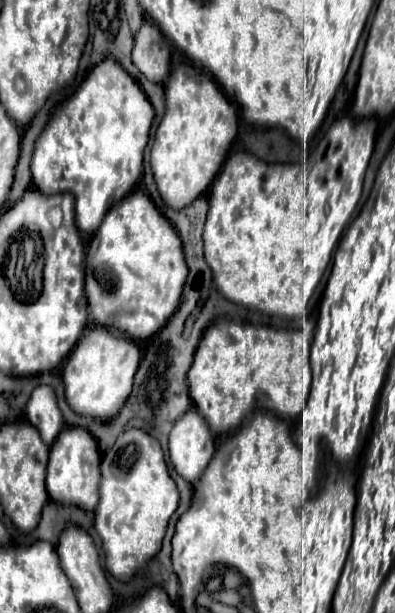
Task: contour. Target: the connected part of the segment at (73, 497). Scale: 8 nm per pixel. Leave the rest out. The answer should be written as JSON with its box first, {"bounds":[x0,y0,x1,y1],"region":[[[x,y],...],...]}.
{"bounds":[47,426,101,512],"region":[[[65,426],[49,450],[47,492],[51,500],[61,506],[77,506],[85,512],[93,512],[99,502],[99,482],[101,482],[99,464],[101,454],[91,434],[83,428]]]}

